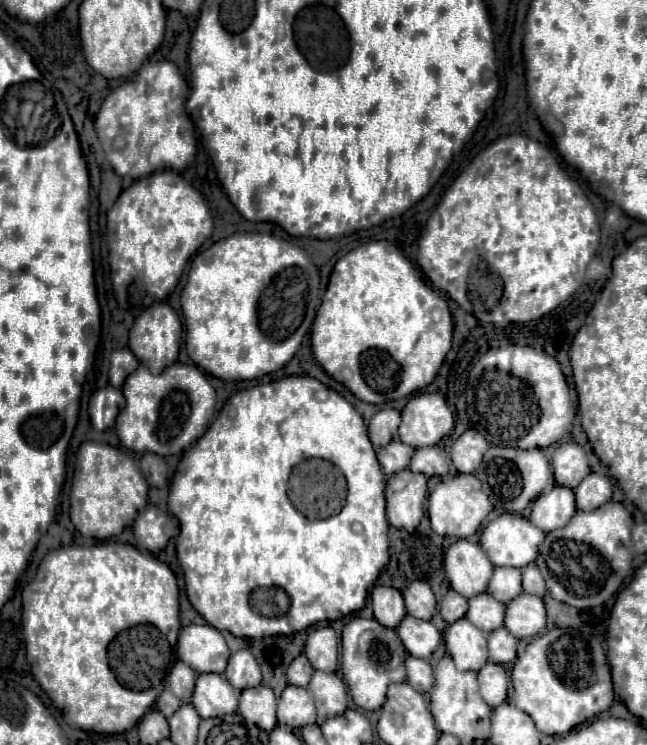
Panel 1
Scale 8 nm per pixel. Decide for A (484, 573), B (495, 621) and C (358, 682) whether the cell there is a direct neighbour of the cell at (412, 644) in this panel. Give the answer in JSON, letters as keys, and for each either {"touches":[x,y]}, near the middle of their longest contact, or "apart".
{"A":"apart","B":"apart","C":{"touches":[401,642]}}

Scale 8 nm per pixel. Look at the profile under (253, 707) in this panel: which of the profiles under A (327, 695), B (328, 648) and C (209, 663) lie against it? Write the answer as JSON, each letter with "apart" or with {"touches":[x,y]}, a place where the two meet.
{"A":"apart","B":"apart","C":"apart"}

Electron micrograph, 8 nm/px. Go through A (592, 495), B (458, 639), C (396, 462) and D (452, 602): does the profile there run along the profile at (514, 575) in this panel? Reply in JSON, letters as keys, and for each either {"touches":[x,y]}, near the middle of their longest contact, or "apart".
{"A":"apart","B":"apart","C":"apart","D":"apart"}

